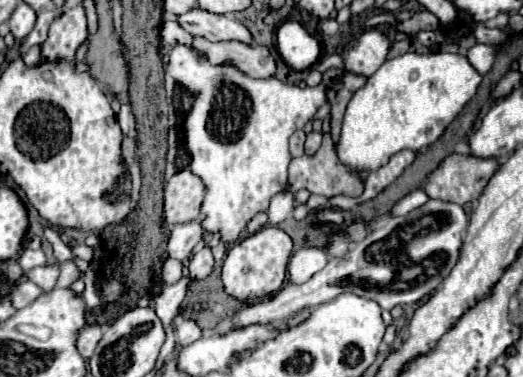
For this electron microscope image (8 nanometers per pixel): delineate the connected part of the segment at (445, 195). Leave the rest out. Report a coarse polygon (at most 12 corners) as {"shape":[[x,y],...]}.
{"shape":[[450,154],[428,176],[430,198],[466,204],[480,196],[494,158]]}

